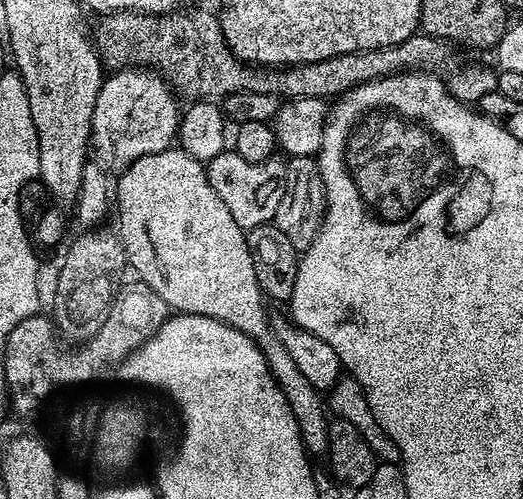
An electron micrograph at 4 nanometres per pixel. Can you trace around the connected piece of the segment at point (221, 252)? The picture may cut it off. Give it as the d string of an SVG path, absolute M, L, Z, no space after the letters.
M170 147L152 153L151 155L143 155L143 159L135 159L135 163L131 163L126 169L120 170L118 179L115 181L115 217L117 213L116 232L121 238L121 246L125 249L125 260L130 270L134 269L136 280L147 283L147 287L151 287L151 291L155 291L155 295L159 295L159 299L163 299L163 303L169 305L170 310L178 313L190 313L191 315L203 315L211 319L219 319L223 323L227 323L231 327L235 327L239 331L243 331L251 338L261 349L261 354L267 359L267 367L273 372L273 378L277 380L277 385L283 391L283 395L287 399L287 403L291 407L291 411L295 415L295 423L301 432L301 441L305 444L306 450L314 458L324 458L329 452L329 422L330 418L325 417L327 414L327 405L323 400L322 390L317 389L311 383L307 383L307 379L303 375L303 371L299 371L299 366L295 364L295 359L291 359L291 355L287 351L287 347L283 347L283 343L279 343L279 339L273 334L273 327L269 315L265 315L266 298L259 287L259 279L255 279L255 263L251 263L251 251L247 247L247 239L245 238L246 230L239 227L239 223L235 223L235 219L231 215L231 211L227 211L227 203L223 203L223 199L219 199L219 195L215 195L215 187L211 187L211 183L205 174L205 165L197 161L191 155L184 152L180 147Z

